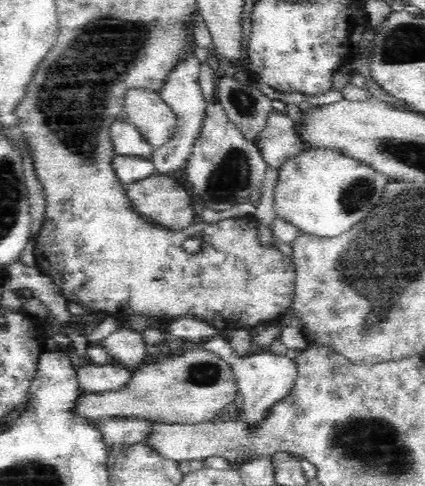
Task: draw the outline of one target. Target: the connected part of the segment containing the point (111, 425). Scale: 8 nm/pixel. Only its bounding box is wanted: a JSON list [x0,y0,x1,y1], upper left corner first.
[99,418,155,445]

